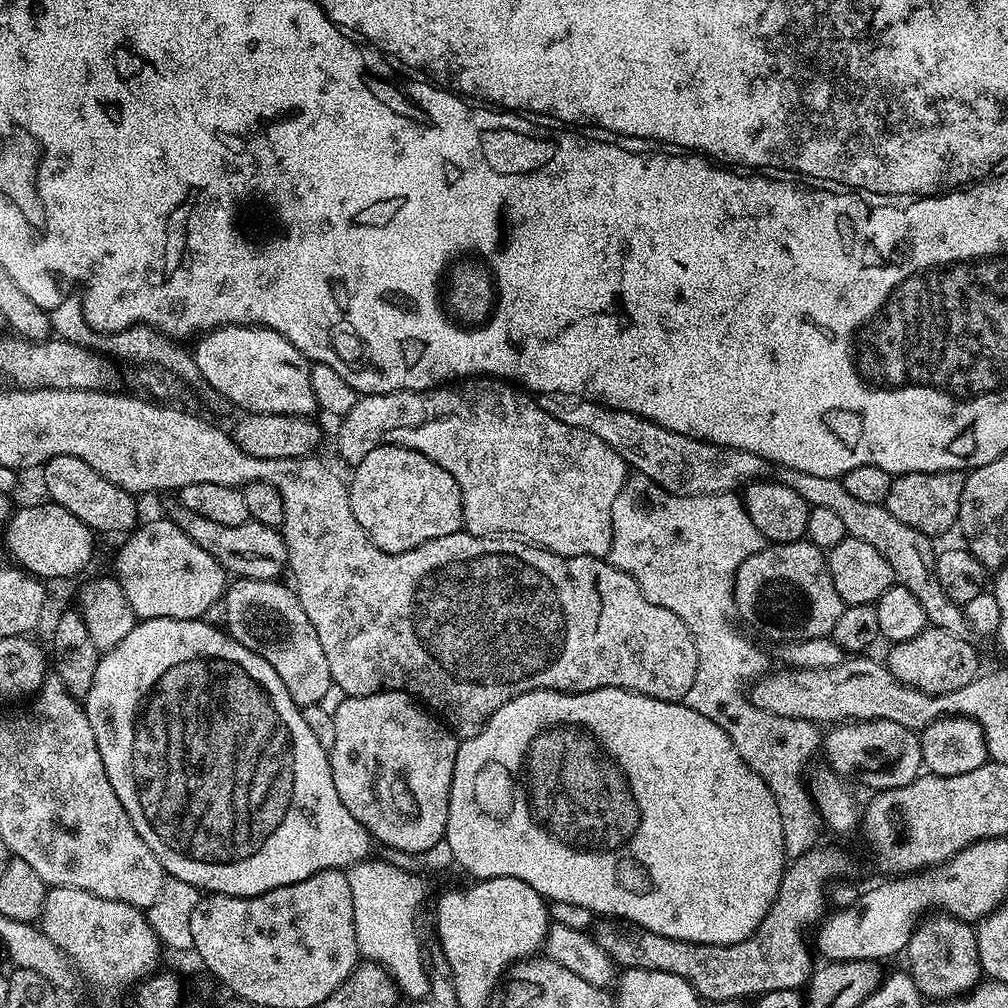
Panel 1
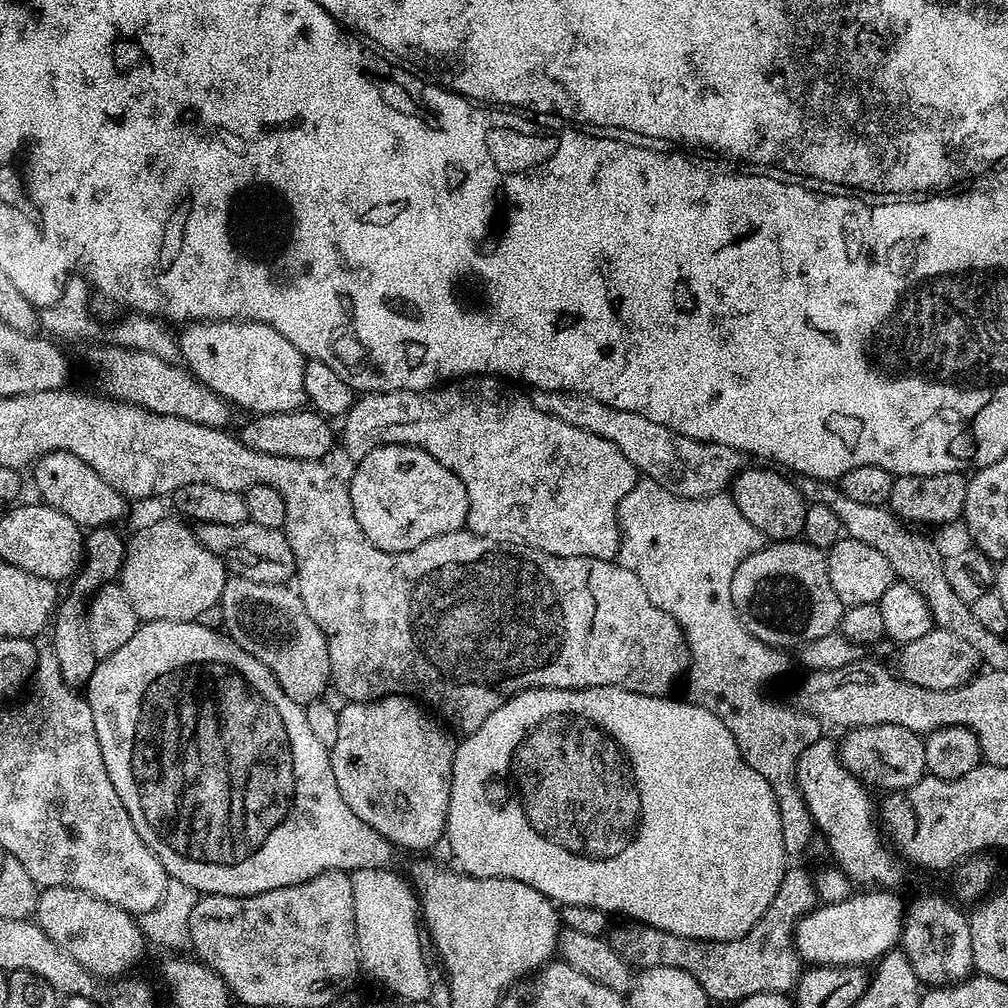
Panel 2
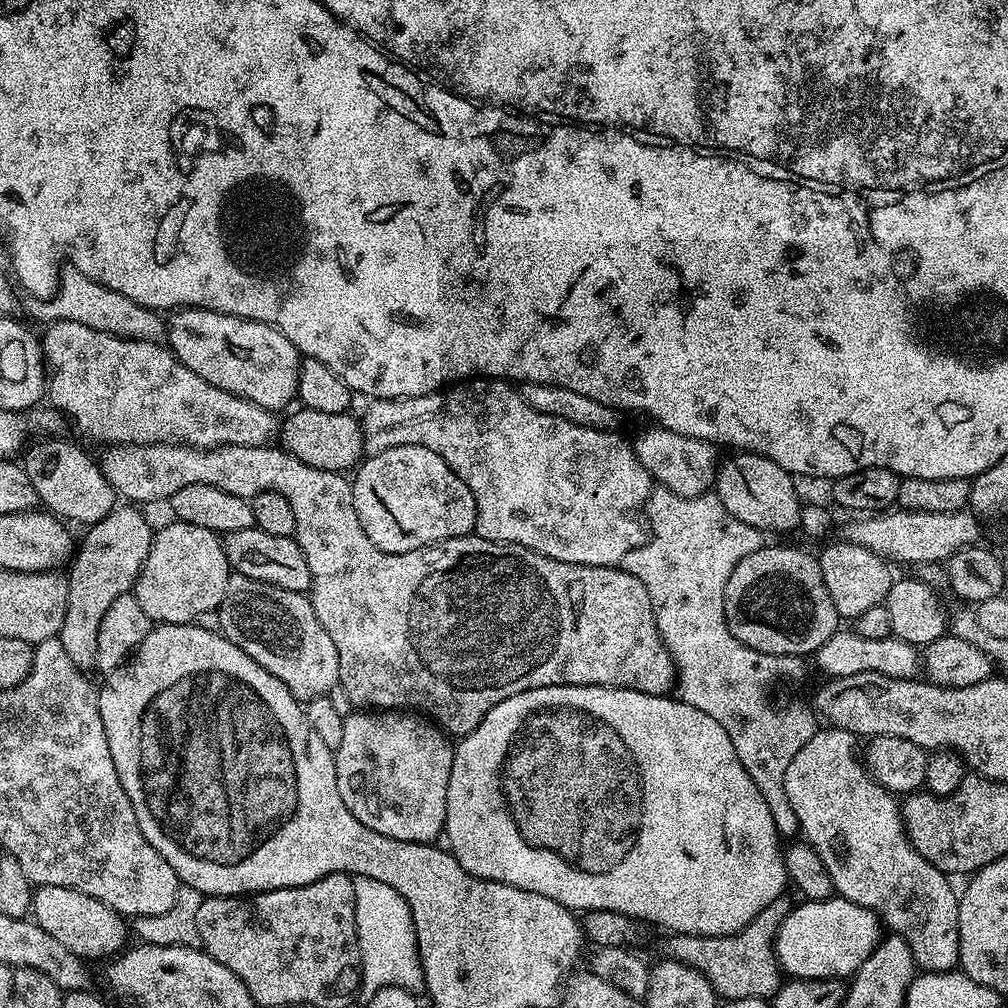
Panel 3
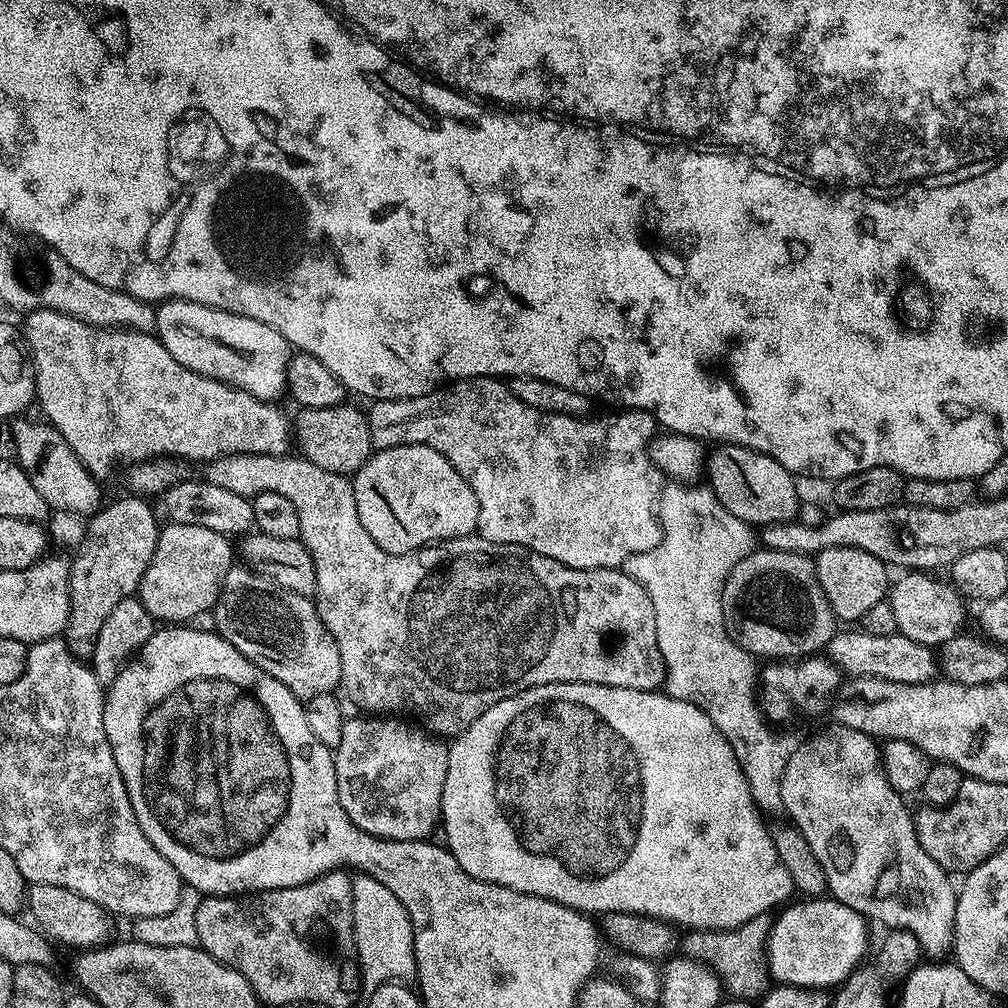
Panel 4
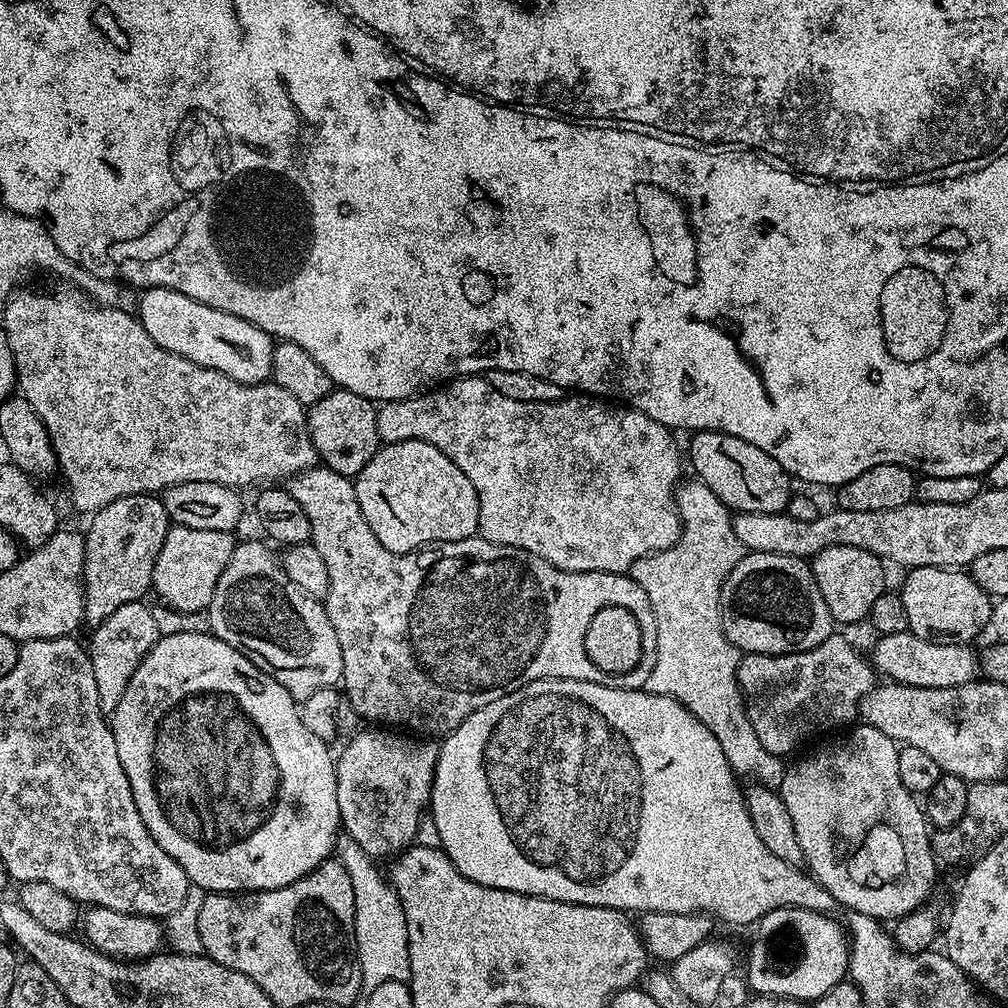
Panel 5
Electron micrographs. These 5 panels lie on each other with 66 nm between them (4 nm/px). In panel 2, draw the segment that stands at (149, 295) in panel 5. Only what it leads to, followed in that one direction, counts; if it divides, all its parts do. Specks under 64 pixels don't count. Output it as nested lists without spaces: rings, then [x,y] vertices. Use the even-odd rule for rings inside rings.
[[[238,320],[192,322],[185,328],[178,336],[183,363],[221,400],[252,412],[248,414],[295,412],[305,407],[302,378],[306,358],[278,330]]]

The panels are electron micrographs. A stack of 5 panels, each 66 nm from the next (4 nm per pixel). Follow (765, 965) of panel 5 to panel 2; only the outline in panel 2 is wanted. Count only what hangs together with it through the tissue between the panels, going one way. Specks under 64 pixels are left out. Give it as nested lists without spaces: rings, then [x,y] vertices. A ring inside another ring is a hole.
[[[860,890],[855,894],[851,894],[846,897],[844,901],[838,902],[837,904],[820,904],[819,906],[812,909],[803,916],[796,924],[796,952],[800,955],[801,961],[808,966],[819,966],[822,964],[859,964],[861,966],[871,965],[873,962],[879,961],[881,956],[884,956],[890,951],[893,951],[901,943],[902,933],[904,930],[904,923],[902,921],[902,904],[900,908],[900,902],[898,899],[893,898],[892,895],[886,893],[886,890],[876,890],[880,892],[868,892],[872,890]]]

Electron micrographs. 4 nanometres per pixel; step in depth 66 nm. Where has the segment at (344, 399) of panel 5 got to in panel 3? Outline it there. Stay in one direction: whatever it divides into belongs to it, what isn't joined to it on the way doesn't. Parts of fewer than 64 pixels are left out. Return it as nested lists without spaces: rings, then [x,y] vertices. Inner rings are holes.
[[[303,406],[278,428],[278,444],[288,455],[306,462],[306,466],[314,466],[327,472],[347,473],[361,463],[365,455],[360,434],[359,419],[348,412],[338,414],[322,414],[322,410],[310,410]]]

